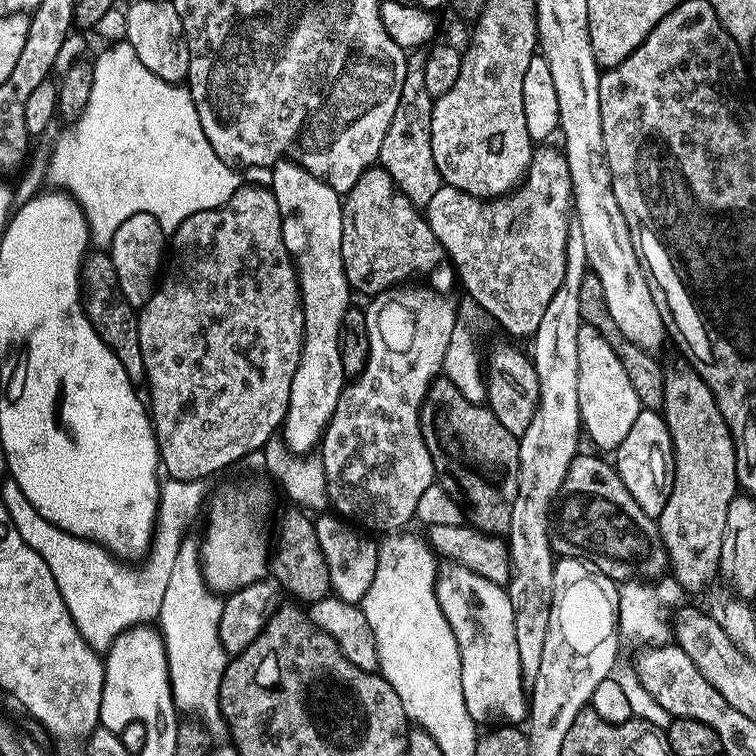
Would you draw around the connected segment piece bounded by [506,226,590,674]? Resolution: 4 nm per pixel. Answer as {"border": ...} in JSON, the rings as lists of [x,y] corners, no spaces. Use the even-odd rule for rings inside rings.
{"border":[[[572,226],[568,229],[568,241],[566,242],[566,270],[562,274],[562,284],[558,286],[558,290],[554,290],[554,298],[550,298],[550,302],[546,306],[546,314],[542,314],[542,322],[538,322],[538,330],[530,337],[530,355],[532,365],[538,374],[538,394],[540,401],[536,407],[534,418],[530,422],[530,426],[526,426],[526,430],[518,437],[520,441],[520,469],[518,470],[518,498],[514,498],[514,511],[510,514],[510,526],[506,533],[506,543],[508,546],[508,555],[510,557],[510,575],[507,582],[508,597],[510,598],[510,606],[514,606],[514,638],[518,641],[518,662],[525,674],[534,674],[538,670],[538,665],[542,662],[542,646],[546,642],[546,626],[550,623],[550,598],[552,597],[552,566],[554,563],[554,553],[550,542],[548,541],[548,529],[550,527],[550,513],[554,507],[554,501],[560,495],[560,487],[566,478],[566,470],[570,470],[570,462],[578,454],[576,448],[580,444],[580,436],[582,440],[582,425],[580,423],[580,411],[578,410],[578,330],[582,323],[579,316],[578,298],[582,287],[583,278],[590,272],[588,267],[588,259],[586,258],[586,246],[582,243],[582,234],[579,228]]]}

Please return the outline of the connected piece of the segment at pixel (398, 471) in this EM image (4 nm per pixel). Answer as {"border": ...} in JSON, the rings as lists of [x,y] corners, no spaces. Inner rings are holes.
{"border":[[[412,286],[390,288],[388,291],[380,292],[379,295],[371,297],[367,301],[368,304],[364,308],[364,317],[366,318],[366,334],[370,338],[368,361],[359,376],[349,379],[345,383],[342,394],[338,398],[338,406],[334,406],[334,414],[330,418],[328,427],[325,428],[324,435],[318,445],[318,455],[324,467],[324,473],[326,474],[326,492],[328,494],[329,505],[341,517],[355,522],[361,529],[369,530],[368,528],[373,528],[374,531],[380,532],[379,534],[392,534],[397,530],[403,529],[400,528],[403,524],[413,523],[416,514],[415,507],[418,506],[418,498],[434,482],[430,450],[426,450],[426,442],[422,438],[422,430],[420,429],[420,407],[426,398],[428,387],[432,385],[433,380],[441,375],[443,359],[446,357],[446,348],[450,343],[451,334],[458,327],[456,308],[446,297],[439,296],[438,293],[431,292],[428,288],[408,287]]]}

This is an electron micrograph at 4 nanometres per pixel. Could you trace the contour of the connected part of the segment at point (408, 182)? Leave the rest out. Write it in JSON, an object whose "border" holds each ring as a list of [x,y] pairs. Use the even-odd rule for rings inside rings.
{"border":[[[416,66],[409,67],[408,72],[404,75],[404,89],[400,92],[400,105],[390,122],[390,130],[386,130],[386,138],[382,138],[382,150],[378,161],[379,167],[385,168],[390,174],[390,178],[394,178],[398,190],[402,190],[402,194],[406,194],[406,198],[410,198],[410,202],[417,206],[427,206],[430,198],[434,198],[434,194],[438,194],[438,190],[442,186],[430,142],[430,118],[433,103],[433,97],[426,94],[423,71]]]}

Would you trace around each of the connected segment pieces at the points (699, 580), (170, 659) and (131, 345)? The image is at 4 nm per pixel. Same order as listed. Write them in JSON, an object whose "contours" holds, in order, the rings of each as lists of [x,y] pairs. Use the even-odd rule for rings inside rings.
{"contours":[[[[668,368],[664,374],[664,402],[662,415],[670,430],[674,449],[672,465],[672,489],[666,498],[666,510],[658,518],[660,537],[668,555],[670,576],[685,593],[700,592],[720,570],[722,554],[722,534],[726,530],[726,510],[738,494],[736,483],[736,451],[732,445],[732,435],[714,402],[710,386],[695,370],[688,368]]],[[[190,534],[185,536],[166,582],[157,616],[158,628],[167,652],[168,680],[177,711],[199,716],[214,738],[227,735],[227,724],[220,712],[220,680],[228,661],[228,653],[218,638],[222,604],[223,599],[205,583],[201,573],[199,539]]],[[[92,250],[80,261],[80,303],[84,305],[84,314],[94,326],[94,330],[108,344],[109,350],[122,362],[122,370],[132,379],[133,384],[145,383],[142,346],[138,342],[137,309],[126,302],[122,286],[118,286],[118,273],[114,271],[111,255],[104,250]]]]}

